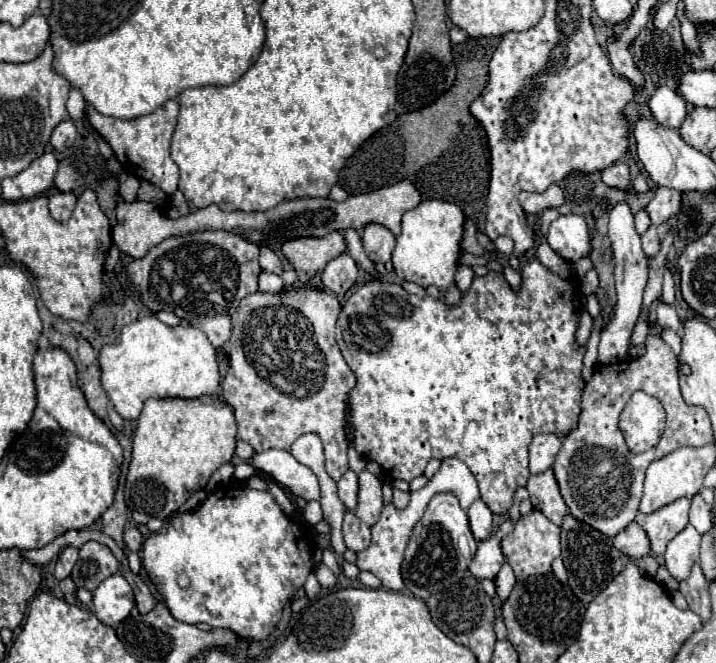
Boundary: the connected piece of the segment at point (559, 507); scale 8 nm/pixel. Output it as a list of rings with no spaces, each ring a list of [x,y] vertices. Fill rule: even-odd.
[[[548,469],[544,473],[530,475],[526,489],[530,493],[530,501],[532,501],[534,509],[542,511],[548,519],[552,519],[552,523],[560,525],[564,515],[568,513],[568,507],[560,495],[554,471]]]

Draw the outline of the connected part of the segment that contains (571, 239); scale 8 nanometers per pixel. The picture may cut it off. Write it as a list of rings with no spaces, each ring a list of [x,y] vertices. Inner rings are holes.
[[[560,215],[546,233],[548,245],[568,263],[576,263],[590,253],[590,233],[584,217]]]

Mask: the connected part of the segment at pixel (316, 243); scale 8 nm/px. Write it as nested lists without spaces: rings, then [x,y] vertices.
[[[340,231],[330,233],[324,239],[294,239],[282,245],[282,253],[298,273],[302,283],[308,283],[316,273],[320,273],[328,261],[346,251],[346,241]]]

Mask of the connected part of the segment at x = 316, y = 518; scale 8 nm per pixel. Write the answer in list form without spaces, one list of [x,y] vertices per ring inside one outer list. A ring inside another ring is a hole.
[[[310,501],[308,503],[308,507],[304,509],[304,519],[310,523],[310,525],[316,525],[316,523],[320,523],[322,521],[322,507],[320,507],[320,503],[318,501]]]

